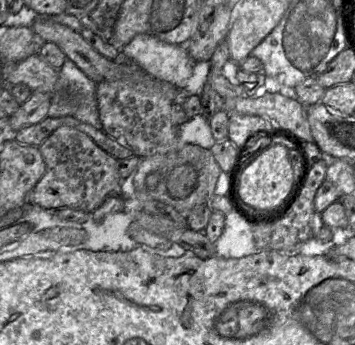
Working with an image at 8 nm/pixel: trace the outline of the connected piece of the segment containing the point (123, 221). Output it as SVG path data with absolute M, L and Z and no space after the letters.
M126 198L121 212L113 213L101 221L93 221L91 218L85 222L82 227L86 231L86 239L78 247L91 251L131 251L139 246L128 234L128 227L132 221L135 221L137 214L141 211L140 202L137 198Z

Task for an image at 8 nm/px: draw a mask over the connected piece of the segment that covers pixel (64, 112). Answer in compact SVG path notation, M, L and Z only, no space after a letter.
M66 59L59 70L60 77L76 91L76 96L52 94L48 117L74 117L97 129L102 129L98 113L96 85L73 61Z

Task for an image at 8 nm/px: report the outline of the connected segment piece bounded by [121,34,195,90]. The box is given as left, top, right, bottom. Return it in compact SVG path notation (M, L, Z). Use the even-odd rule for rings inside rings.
M148 34L136 35L121 53L153 77L180 90L186 86L195 63L185 45L170 44Z

